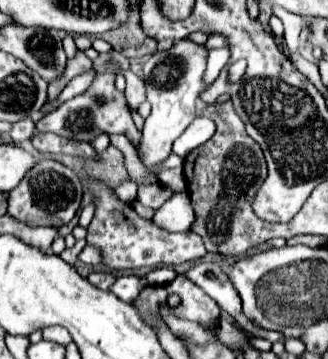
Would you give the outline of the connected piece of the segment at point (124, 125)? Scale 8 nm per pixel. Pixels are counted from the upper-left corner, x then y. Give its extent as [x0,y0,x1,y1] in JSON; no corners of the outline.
[36,73,140,148]

